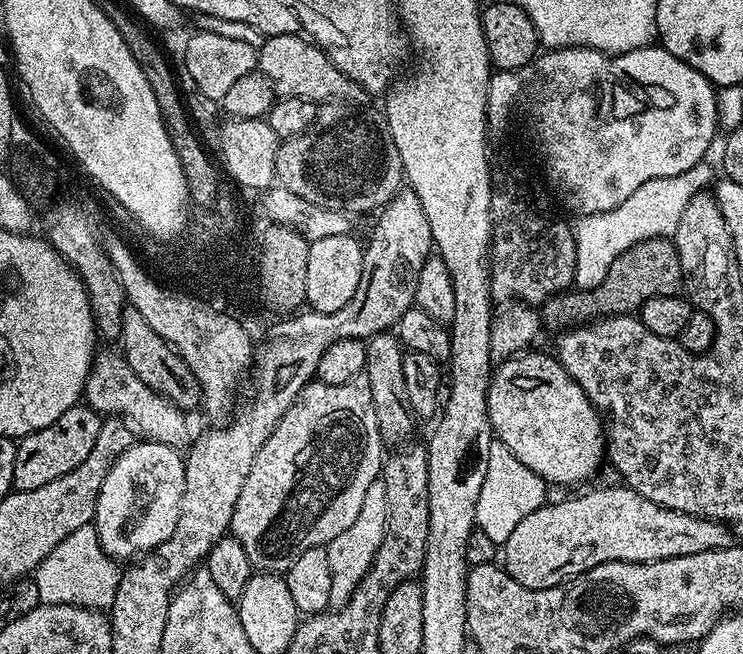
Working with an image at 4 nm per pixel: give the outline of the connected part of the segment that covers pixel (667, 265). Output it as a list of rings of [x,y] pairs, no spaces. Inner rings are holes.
[[[663,236],[630,246],[606,270],[606,278],[593,288],[582,288],[560,292],[544,301],[539,309],[545,329],[559,334],[570,328],[579,328],[582,324],[591,324],[605,316],[628,316],[635,313],[650,298],[655,296],[679,296],[684,288],[684,271],[675,243]]]

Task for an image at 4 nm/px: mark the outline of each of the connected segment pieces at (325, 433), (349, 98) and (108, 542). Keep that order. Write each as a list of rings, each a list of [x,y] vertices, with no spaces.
[[[357,378],[341,384],[307,384],[290,410],[282,414],[262,450],[258,450],[258,458],[254,458],[254,466],[250,466],[250,474],[242,485],[242,494],[238,494],[238,506],[234,506],[230,532],[242,542],[242,550],[246,550],[253,569],[283,574],[298,554],[325,547],[338,538],[338,534],[358,518],[366,490],[381,479],[385,459],[386,445],[378,430],[378,414],[374,414],[374,398],[370,398],[367,379]]]
[[[291,31],[280,36],[270,36],[258,49],[258,70],[272,83],[277,97],[306,98],[313,102],[347,102],[353,106],[361,103],[366,93],[359,84],[338,70],[334,62],[321,50],[319,44]]]
[[[140,440],[125,450],[107,472],[92,525],[112,559],[138,558],[168,541],[174,532],[185,493],[185,459],[177,452],[170,444]]]

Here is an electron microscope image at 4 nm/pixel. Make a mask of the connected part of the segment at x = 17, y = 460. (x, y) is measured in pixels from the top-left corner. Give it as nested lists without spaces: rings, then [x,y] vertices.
[[[81,402],[66,410],[58,422],[50,422],[50,426],[42,430],[19,437],[14,458],[13,489],[17,492],[38,490],[38,486],[46,486],[46,482],[54,482],[54,478],[70,474],[74,466],[79,466],[89,456],[94,441],[98,439],[98,430],[102,430],[103,425],[101,413]]]

